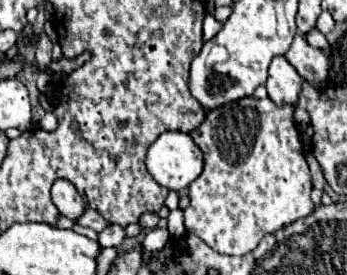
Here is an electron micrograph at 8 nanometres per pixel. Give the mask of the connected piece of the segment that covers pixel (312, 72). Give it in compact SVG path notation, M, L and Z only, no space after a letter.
M296 33L292 47L286 53L286 59L294 65L294 69L304 77L306 81L312 81L314 85L322 85L328 79L328 57L320 51L308 45L306 37L302 33Z

